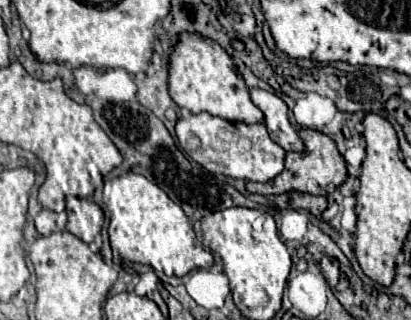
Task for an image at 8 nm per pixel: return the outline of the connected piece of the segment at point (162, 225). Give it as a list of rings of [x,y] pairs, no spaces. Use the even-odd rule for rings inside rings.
[[[128,172],[104,182],[104,204],[110,212],[110,246],[112,250],[118,250],[124,260],[148,264],[166,276],[184,276],[196,268],[212,268],[214,258],[208,250],[196,244],[186,214],[166,196],[166,192],[144,176]]]

